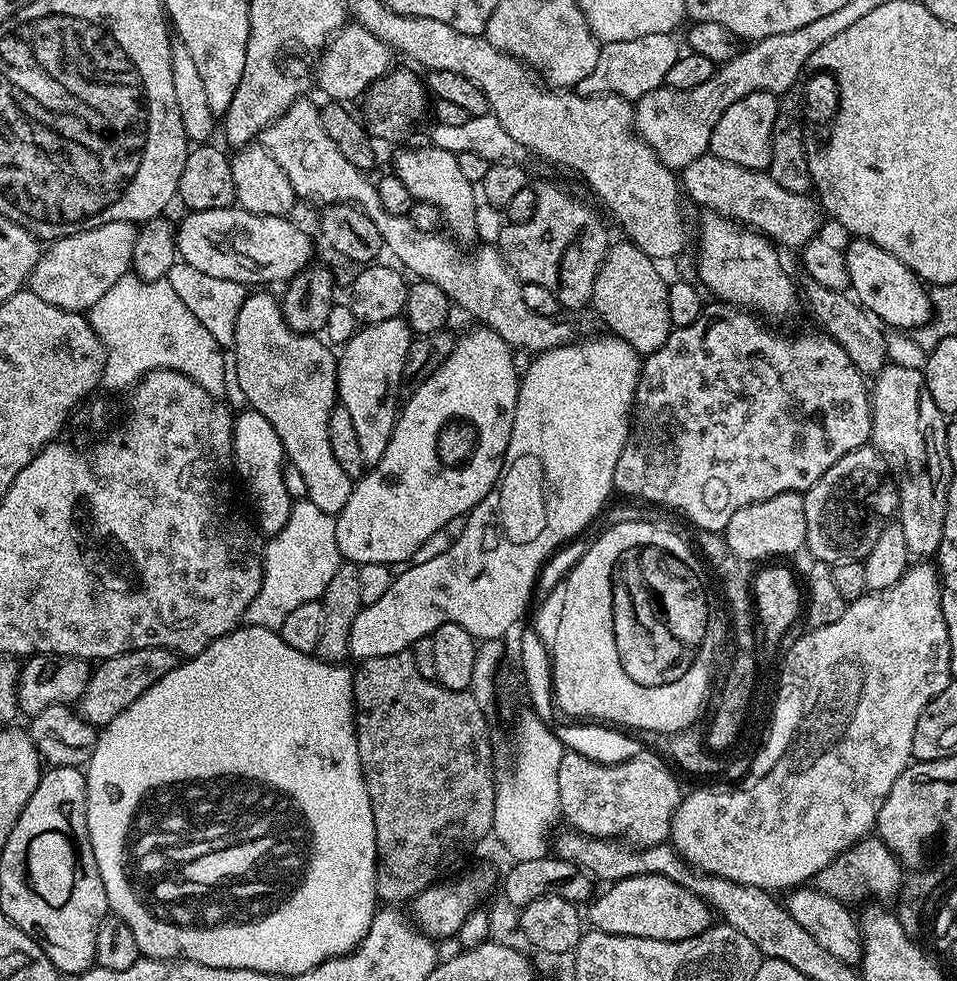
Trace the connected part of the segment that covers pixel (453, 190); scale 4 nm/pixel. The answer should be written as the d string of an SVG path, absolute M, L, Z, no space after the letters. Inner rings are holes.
M431 142L425 143L425 148L400 148L392 156L391 171L398 178L402 178L402 186L410 190L413 201L425 200L444 215L449 228L447 231L457 241L465 242L464 240L475 238L478 192L474 185L462 175L456 153L435 148Z

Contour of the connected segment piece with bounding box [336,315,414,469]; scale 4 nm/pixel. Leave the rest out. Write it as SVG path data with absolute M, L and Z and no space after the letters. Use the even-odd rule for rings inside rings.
M398 315L396 317L387 318L387 320L378 322L377 324L364 324L360 329L361 332L356 332L348 341L344 344L344 349L338 352L338 371L336 374L336 383L338 385L338 400L341 405L344 405L346 410L350 412L350 417L352 417L354 422L354 428L357 431L358 445L360 449L360 458L364 464L365 469L370 469L377 465L381 461L382 454L385 453L386 446L388 445L388 439L392 437L392 431L396 425L395 419L389 418L389 420L383 420L380 416L371 416L371 412L392 412L395 413L398 408L398 400L396 404L396 396L392 393L392 387L399 385L401 383L401 376L403 374L403 363L406 362L407 351L410 350L410 346L414 339L414 333L410 325L408 325L407 320L404 319L403 315Z

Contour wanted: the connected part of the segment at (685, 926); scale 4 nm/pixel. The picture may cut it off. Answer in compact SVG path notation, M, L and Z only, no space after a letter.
M658 874L649 876L635 876L611 881L604 893L597 895L587 905L586 920L593 929L606 934L619 936L633 936L634 938L654 938L655 940L685 940L702 934L706 929L713 927L714 913L705 904L702 898L694 895L689 888L684 888L678 882L670 882L670 878L662 878Z

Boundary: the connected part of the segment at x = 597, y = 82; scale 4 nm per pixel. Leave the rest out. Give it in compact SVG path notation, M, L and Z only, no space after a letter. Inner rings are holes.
M646 34L646 38L604 44L594 70L590 70L590 74L576 84L574 91L579 96L620 96L626 101L637 102L664 84L670 66L674 66L676 59L681 56L682 48L672 39L669 34Z

